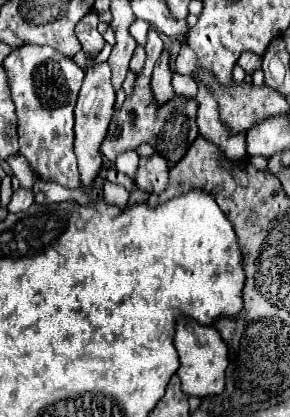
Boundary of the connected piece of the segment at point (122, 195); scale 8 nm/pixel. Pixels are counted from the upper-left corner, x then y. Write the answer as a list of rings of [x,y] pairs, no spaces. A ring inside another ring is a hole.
[[[110,181],[104,183],[104,201],[106,201],[108,205],[116,205],[116,207],[124,209],[124,207],[128,205],[128,197],[130,197],[130,193],[128,193],[124,187],[114,185],[114,183],[110,183]]]

